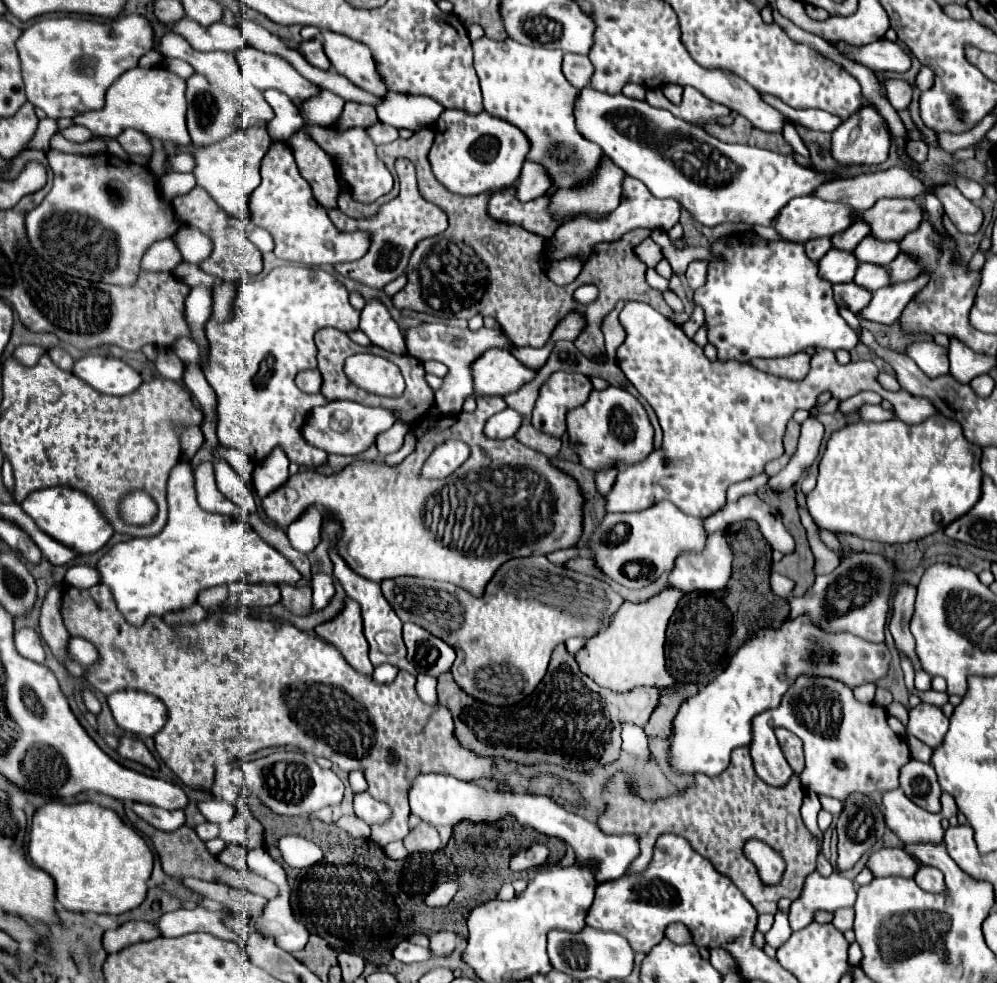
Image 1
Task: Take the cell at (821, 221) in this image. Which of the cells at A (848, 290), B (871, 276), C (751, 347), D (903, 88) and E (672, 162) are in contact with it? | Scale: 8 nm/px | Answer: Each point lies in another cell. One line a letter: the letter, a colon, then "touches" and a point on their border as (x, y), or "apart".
A: apart
B: apart
C: touches (793, 242)
D: apart
E: touches (787, 203)

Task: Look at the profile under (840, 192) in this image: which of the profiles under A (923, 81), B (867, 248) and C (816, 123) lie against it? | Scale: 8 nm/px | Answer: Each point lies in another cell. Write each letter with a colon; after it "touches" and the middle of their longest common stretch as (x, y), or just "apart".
A: apart
B: apart
C: apart

